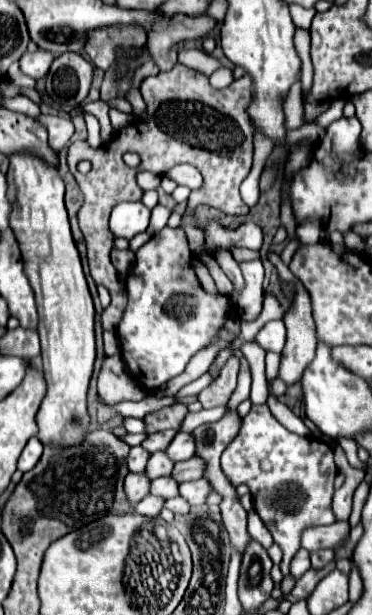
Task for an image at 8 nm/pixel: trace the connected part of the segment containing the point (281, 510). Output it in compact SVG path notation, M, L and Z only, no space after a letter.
M252 405L250 413L242 421L240 433L222 453L222 469L234 487L240 483L250 487L254 509L284 551L280 563L282 575L288 575L294 553L300 549L298 535L302 529L336 521L330 505L336 477L332 447L324 441L290 433L276 421L268 405Z

